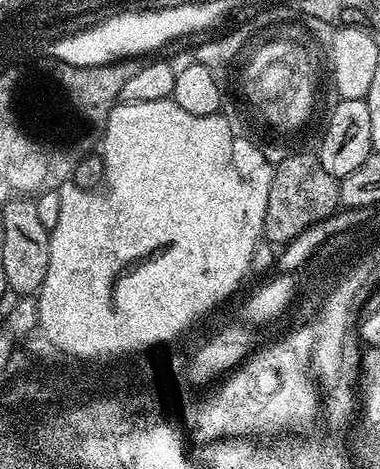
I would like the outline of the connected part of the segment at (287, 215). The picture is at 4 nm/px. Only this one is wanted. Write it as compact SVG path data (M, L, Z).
M291 155L280 160L275 167L279 170L271 193L270 211L268 212L268 231L274 239L287 239L309 229L310 226L334 215L338 205L339 180L334 179L319 164L318 158L311 155Z

